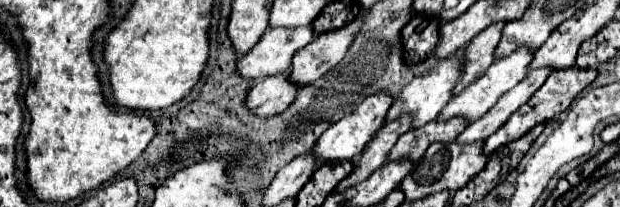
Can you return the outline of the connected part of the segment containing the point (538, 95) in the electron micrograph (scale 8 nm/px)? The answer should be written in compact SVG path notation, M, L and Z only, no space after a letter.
M569 67L569 69L563 69L563 71L553 71L547 81L541 85L539 91L533 93L531 101L527 101L521 109L517 109L513 113L513 117L499 129L495 131L483 145L483 155L489 157L495 149L499 149L501 145L507 145L511 141L517 141L519 137L523 137L525 133L529 133L535 125L541 125L541 123L547 123L549 119L553 119L555 115L563 113L571 103L573 99L597 77L597 71L595 69L577 69L577 67Z

